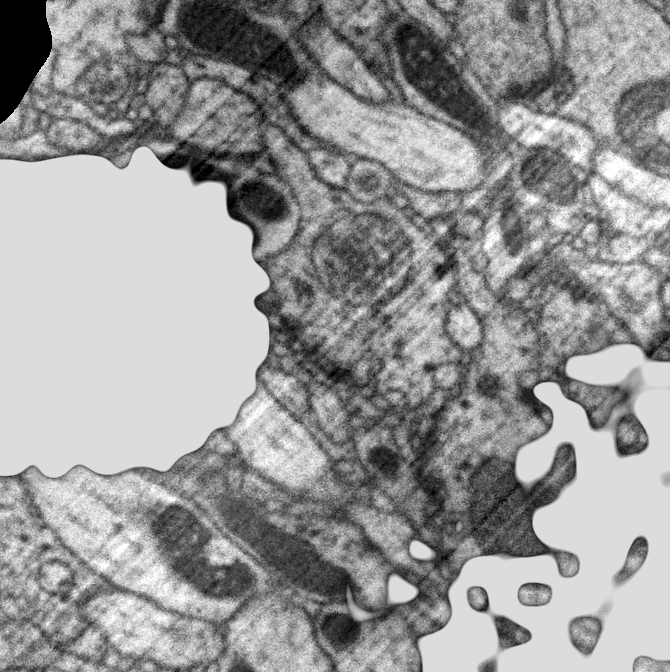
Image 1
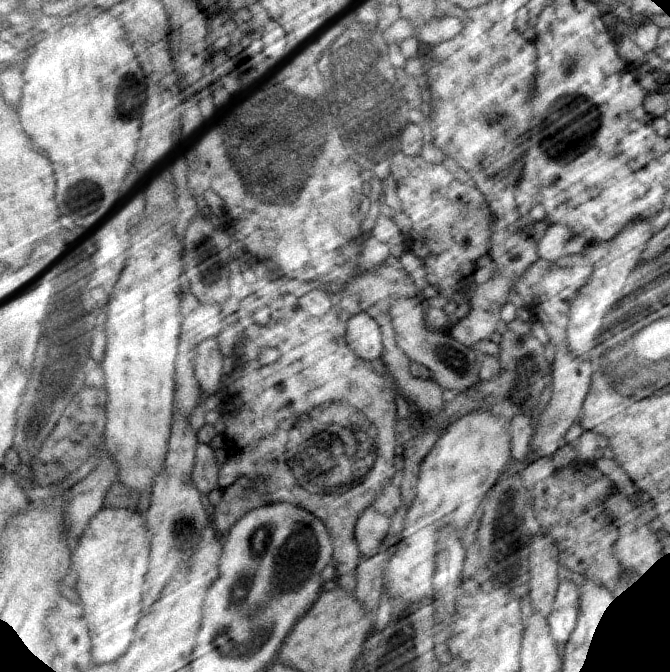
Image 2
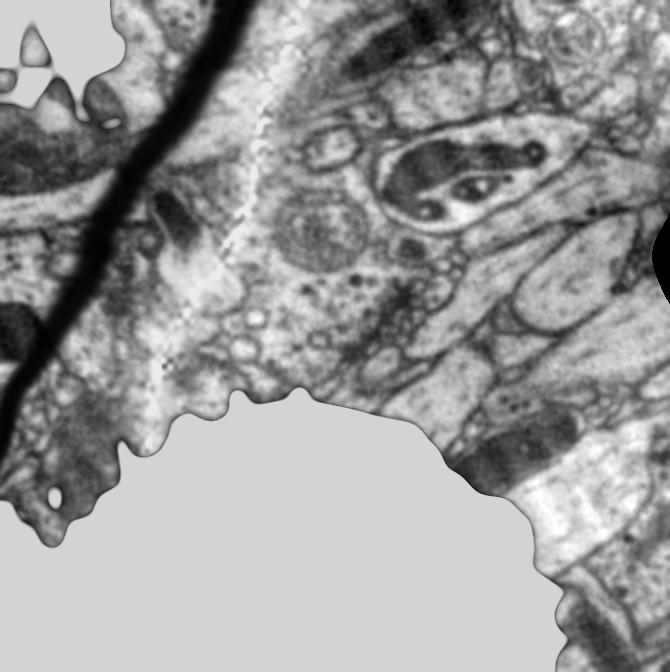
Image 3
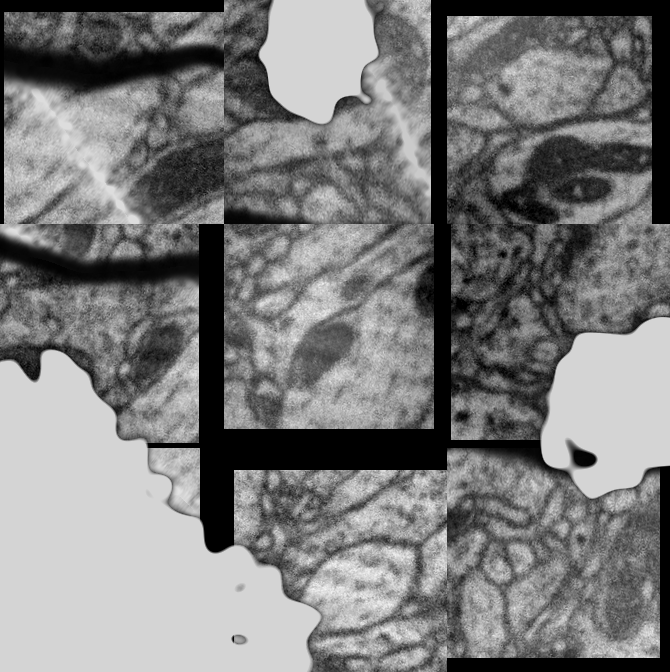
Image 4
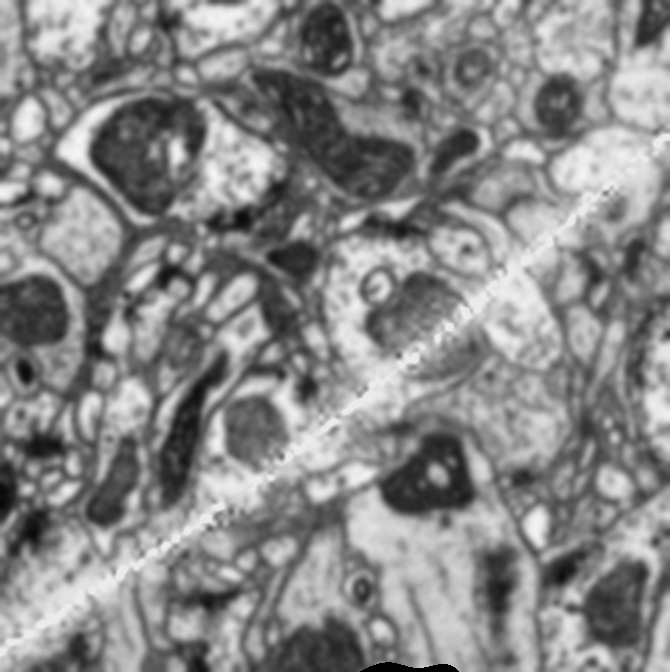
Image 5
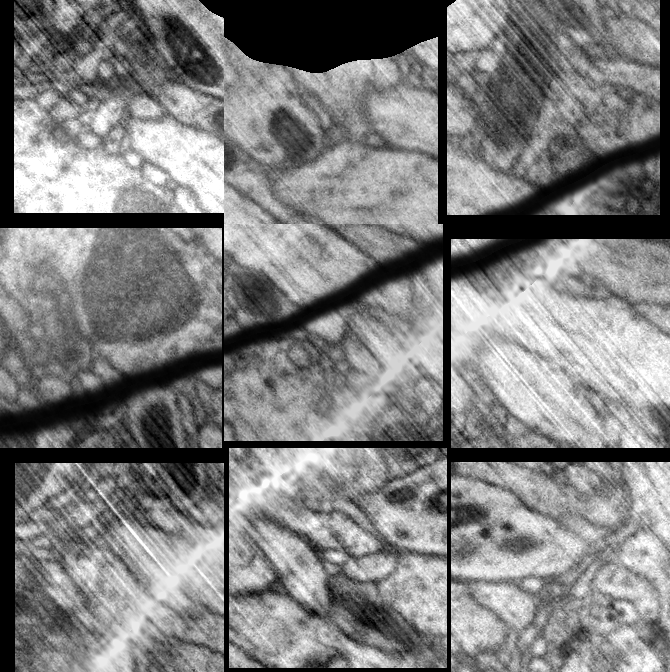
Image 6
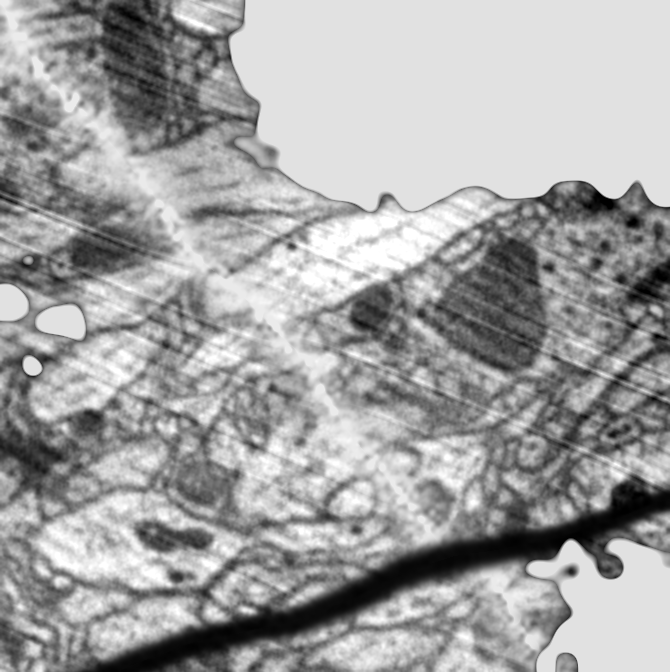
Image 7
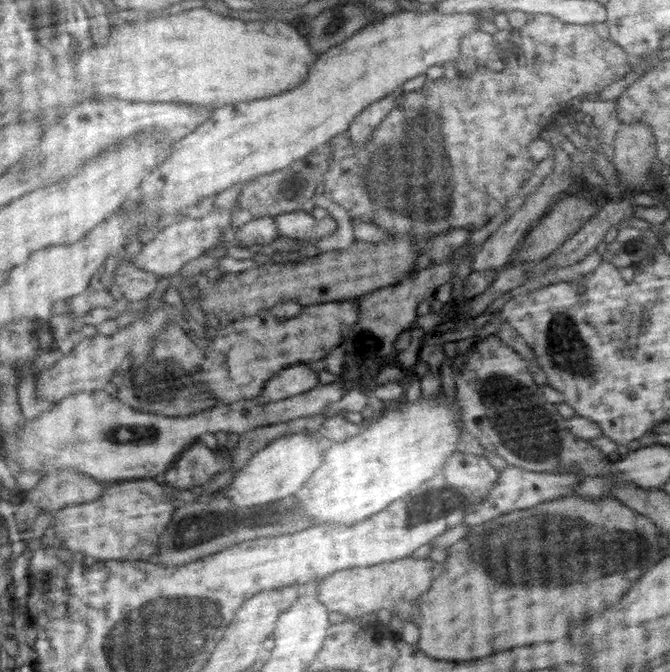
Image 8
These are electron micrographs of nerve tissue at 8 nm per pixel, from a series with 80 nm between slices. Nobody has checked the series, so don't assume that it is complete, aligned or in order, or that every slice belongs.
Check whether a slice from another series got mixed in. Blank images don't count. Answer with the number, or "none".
5

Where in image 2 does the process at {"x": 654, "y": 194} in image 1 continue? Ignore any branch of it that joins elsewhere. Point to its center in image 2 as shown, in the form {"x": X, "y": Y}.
{"x": 595, "y": 300}

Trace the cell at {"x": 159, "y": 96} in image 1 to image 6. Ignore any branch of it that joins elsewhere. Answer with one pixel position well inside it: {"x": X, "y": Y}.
{"x": 516, "y": 609}

